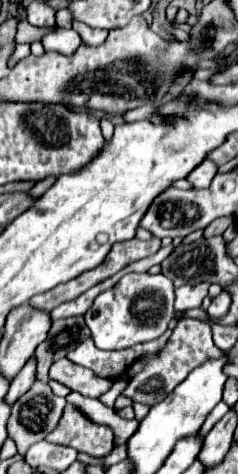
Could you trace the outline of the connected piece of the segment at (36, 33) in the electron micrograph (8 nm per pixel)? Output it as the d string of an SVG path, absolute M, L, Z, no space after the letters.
M19 21L19 27L17 27L17 43L33 43L33 41L41 41L49 31L53 31L55 27L33 27L31 23L27 21Z

